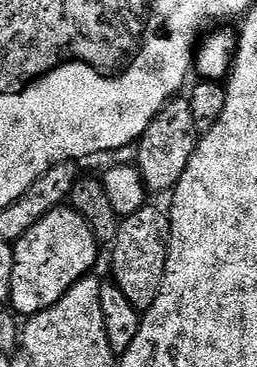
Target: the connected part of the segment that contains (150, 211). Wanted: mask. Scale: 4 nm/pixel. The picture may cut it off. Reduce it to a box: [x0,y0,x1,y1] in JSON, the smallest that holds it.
[111,206,169,312]

